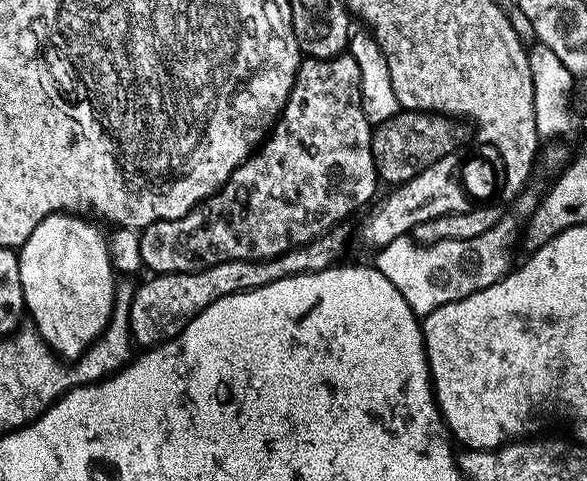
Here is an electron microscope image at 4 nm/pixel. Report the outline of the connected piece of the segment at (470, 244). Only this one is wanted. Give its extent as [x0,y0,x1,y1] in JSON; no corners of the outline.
[375,214,519,318]

